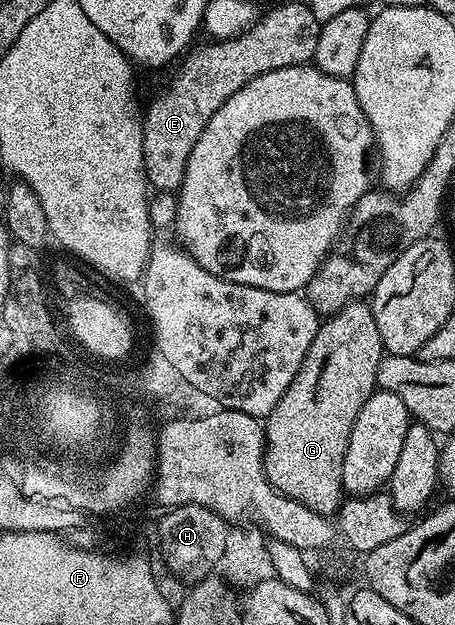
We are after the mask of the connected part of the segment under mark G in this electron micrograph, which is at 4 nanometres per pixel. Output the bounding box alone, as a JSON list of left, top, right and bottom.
[263,301,384,516]

